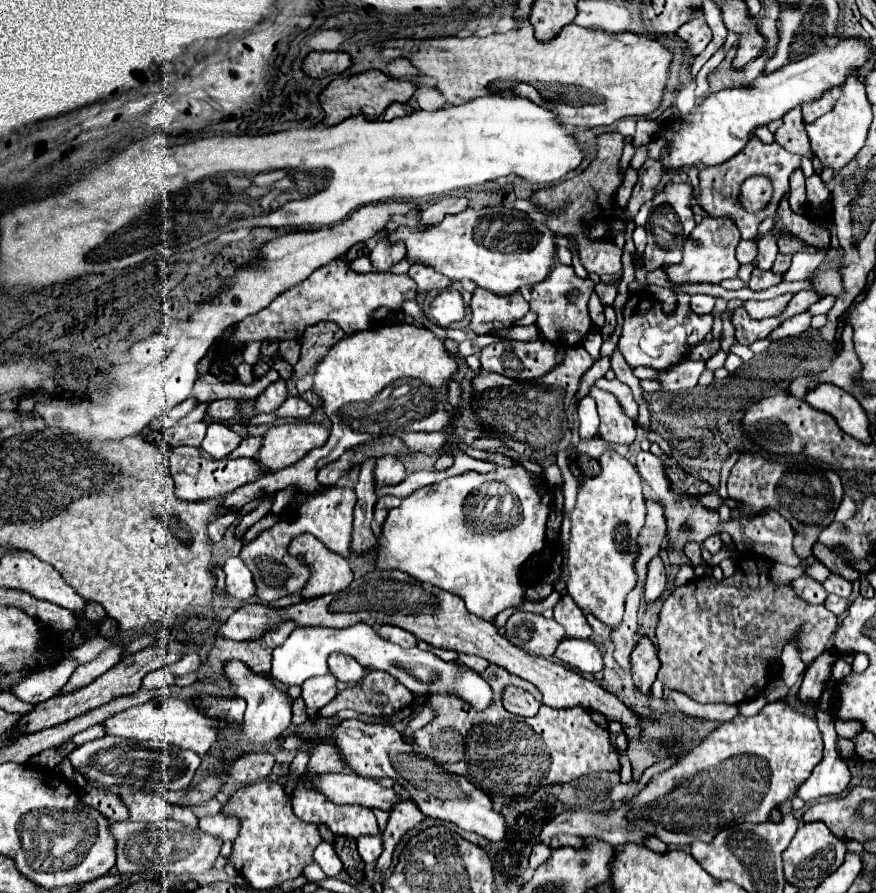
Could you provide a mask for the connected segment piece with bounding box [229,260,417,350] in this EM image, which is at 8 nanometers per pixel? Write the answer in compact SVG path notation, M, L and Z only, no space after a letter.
M333 260L327 266L313 272L305 282L297 284L281 298L277 298L269 308L261 310L257 316L247 316L241 324L237 324L233 336L229 338L229 346L239 350L249 342L263 340L300 340L307 326L315 326L319 322L335 322L347 334L371 328L371 312L379 306L399 310L405 300L415 300L417 284L409 274L389 274L389 272L369 272L359 274L351 270L349 262Z

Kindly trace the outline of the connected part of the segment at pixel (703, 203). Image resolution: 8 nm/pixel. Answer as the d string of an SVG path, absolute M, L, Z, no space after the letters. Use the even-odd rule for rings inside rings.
M753 136L753 140L749 140L749 144L745 146L743 152L739 152L733 160L727 160L725 164L719 164L717 168L703 168L699 172L699 182L701 182L701 192L697 196L697 202L699 206L713 218L719 218L719 216L729 216L737 228L741 230L741 236L745 240L755 240L757 238L757 230L759 230L759 224L767 218L767 216L773 216L781 198L789 192L789 176L793 170L799 170L801 168L801 156L797 154L791 154L787 152L783 146L779 144L763 144L757 136ZM753 174L767 174L773 182L773 200L769 202L769 208L765 208L765 212L759 212L757 216L745 212L741 208L741 202L739 202L739 188L741 184L745 182L747 176L753 176Z

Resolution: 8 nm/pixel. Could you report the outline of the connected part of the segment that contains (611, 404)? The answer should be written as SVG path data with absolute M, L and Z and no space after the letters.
M595 386L591 388L589 394L595 398L599 418L601 418L599 438L605 442L615 442L615 444L633 444L635 422L623 414L617 398Z

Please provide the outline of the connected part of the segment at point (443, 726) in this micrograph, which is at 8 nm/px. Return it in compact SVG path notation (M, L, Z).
M489 664L481 676L493 690L489 708L479 712L455 694L435 694L431 696L431 704L437 710L437 718L415 732L415 744L421 746L425 754L445 770L461 774L473 786L481 788L495 806L503 806L521 794L531 796L547 784L565 784L599 770L621 770L619 754L609 744L607 728L595 724L589 710L581 706L557 710L541 703L537 716L521 718L505 712L502 705L503 688L507 684L521 686L540 702L541 692L533 684L505 672L495 664Z

